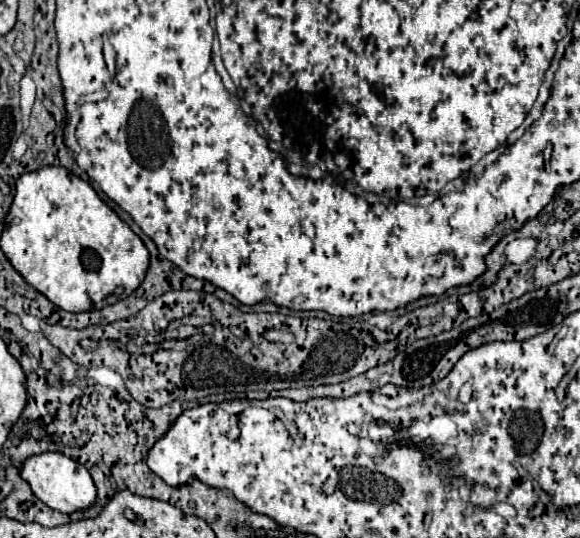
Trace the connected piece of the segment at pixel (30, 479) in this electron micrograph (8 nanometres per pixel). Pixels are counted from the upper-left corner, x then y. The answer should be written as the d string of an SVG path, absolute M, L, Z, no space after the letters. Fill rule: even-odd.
M41 453L41 455L27 457L19 469L19 475L21 475L21 479L25 479L29 483L31 491L37 499L41 499L47 507L61 511L61 513L87 509L97 497L95 483L89 477L89 471L63 453Z

